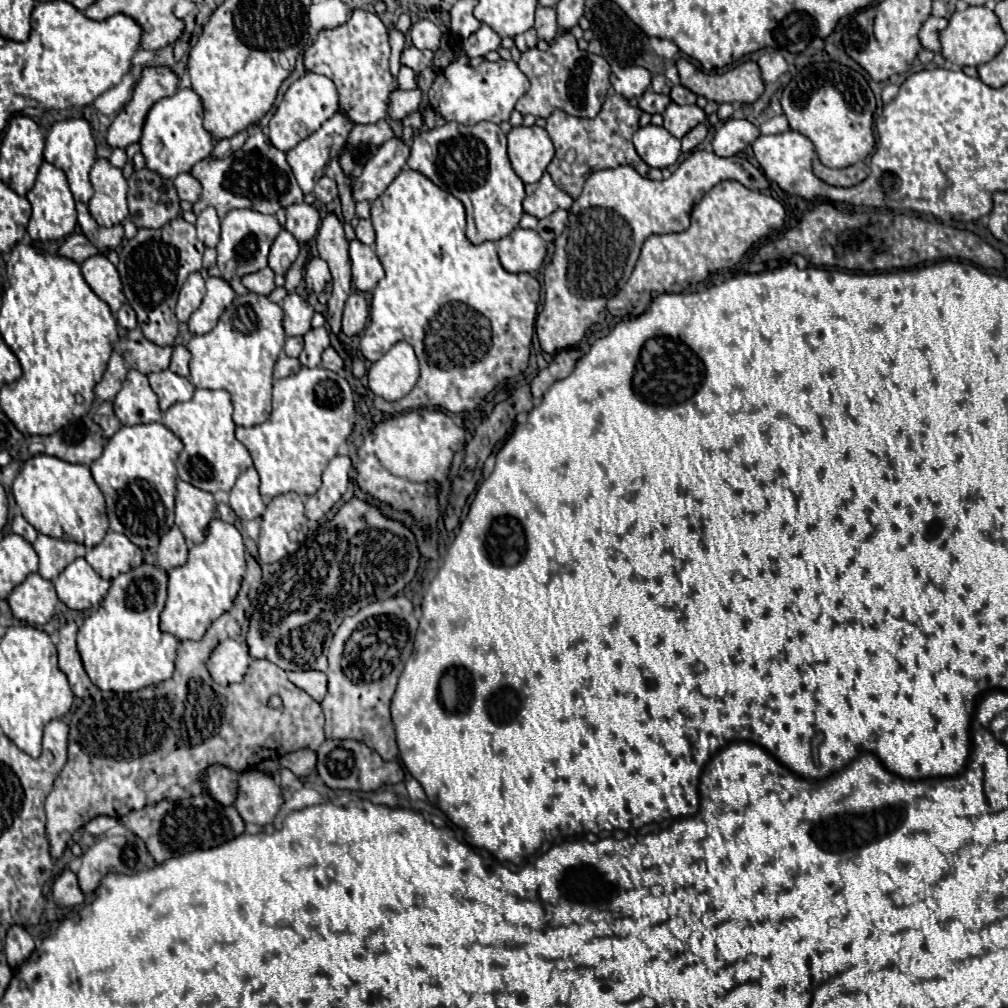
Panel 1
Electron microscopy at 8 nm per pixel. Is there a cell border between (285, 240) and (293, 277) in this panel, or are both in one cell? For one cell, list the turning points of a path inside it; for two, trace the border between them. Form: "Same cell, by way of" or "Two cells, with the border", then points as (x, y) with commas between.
Two cells, with the border (285, 277), (286, 272), (288, 272), (288, 270), (295, 264), (295, 261), (297, 260), (299, 253), (301, 252), (301, 245)

